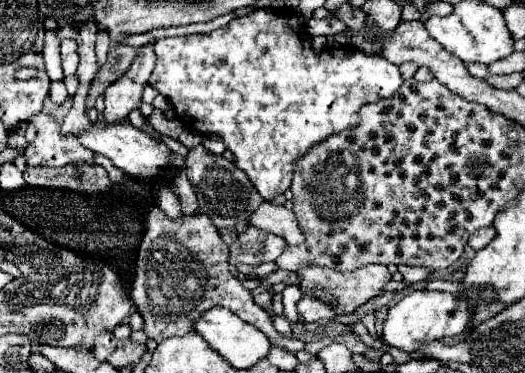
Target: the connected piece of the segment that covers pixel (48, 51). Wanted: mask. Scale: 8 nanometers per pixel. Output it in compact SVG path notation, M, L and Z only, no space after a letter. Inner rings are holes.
M46 31L42 55L44 55L48 77L52 81L62 81L64 73L62 73L62 67L60 67L60 39L56 37L56 31Z

